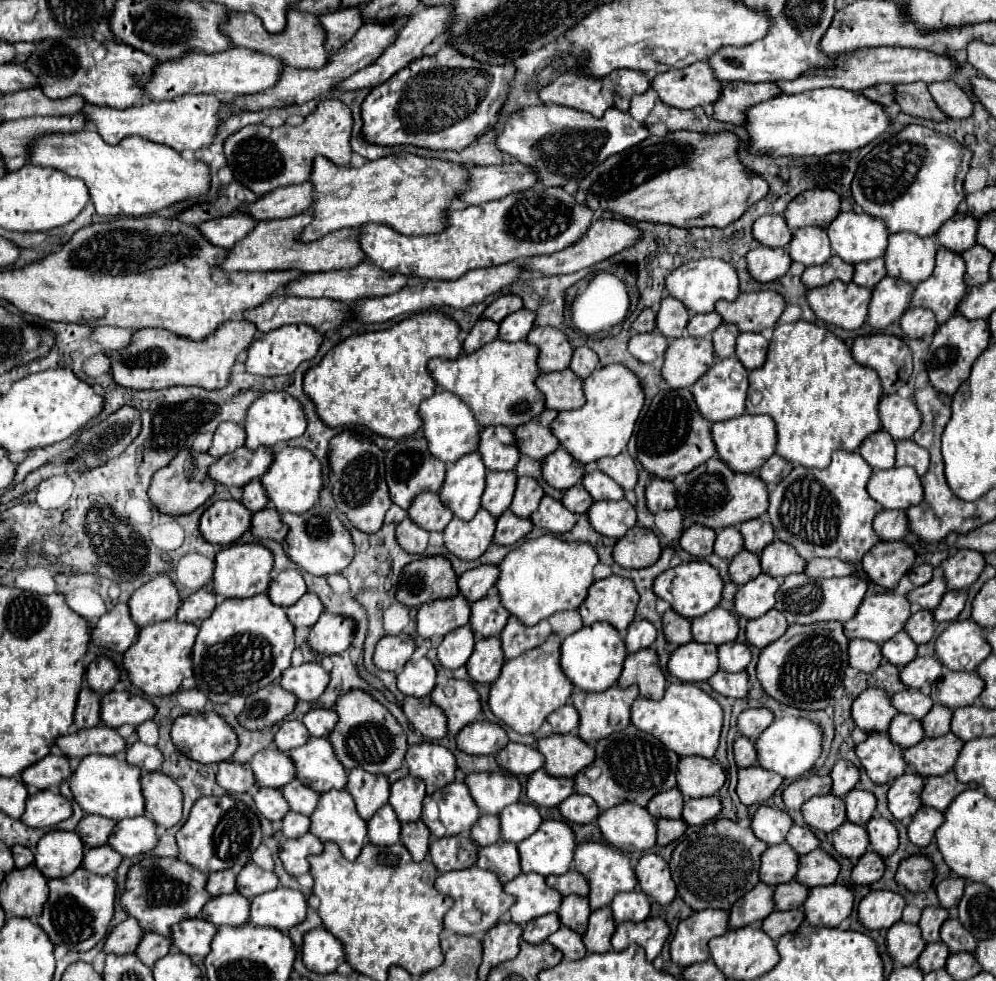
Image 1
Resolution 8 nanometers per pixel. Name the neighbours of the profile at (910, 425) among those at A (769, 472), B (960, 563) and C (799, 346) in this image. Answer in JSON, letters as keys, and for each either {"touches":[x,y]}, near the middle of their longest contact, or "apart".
{"A":"apart","B":"apart","C":{"touches":[878,412]}}

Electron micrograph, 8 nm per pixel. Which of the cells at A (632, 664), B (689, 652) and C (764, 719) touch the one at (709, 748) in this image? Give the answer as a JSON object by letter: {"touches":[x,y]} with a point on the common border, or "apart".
{"A":{"touches":[652,698]},"B":{"touches":[689,681]},"C":"apart"}

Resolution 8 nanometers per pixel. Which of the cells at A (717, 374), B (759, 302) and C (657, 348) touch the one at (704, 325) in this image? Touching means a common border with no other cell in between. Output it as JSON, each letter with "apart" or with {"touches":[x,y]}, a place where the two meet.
{"A":"apart","B":{"touches":[719,314]},"C":"apart"}

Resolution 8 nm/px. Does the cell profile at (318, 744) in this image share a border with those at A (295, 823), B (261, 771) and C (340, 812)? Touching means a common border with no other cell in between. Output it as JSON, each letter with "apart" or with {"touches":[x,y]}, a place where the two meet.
{"A":"apart","B":{"touches":[293,764]},"C":{"touches":[333,789]}}

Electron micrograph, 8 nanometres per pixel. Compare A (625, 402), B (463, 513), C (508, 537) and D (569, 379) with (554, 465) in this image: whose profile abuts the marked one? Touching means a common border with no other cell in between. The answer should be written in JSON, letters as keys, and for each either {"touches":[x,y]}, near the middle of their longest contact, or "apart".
{"A":{"touches":[572,455]},"B":"apart","C":"apart","D":"apart"}

